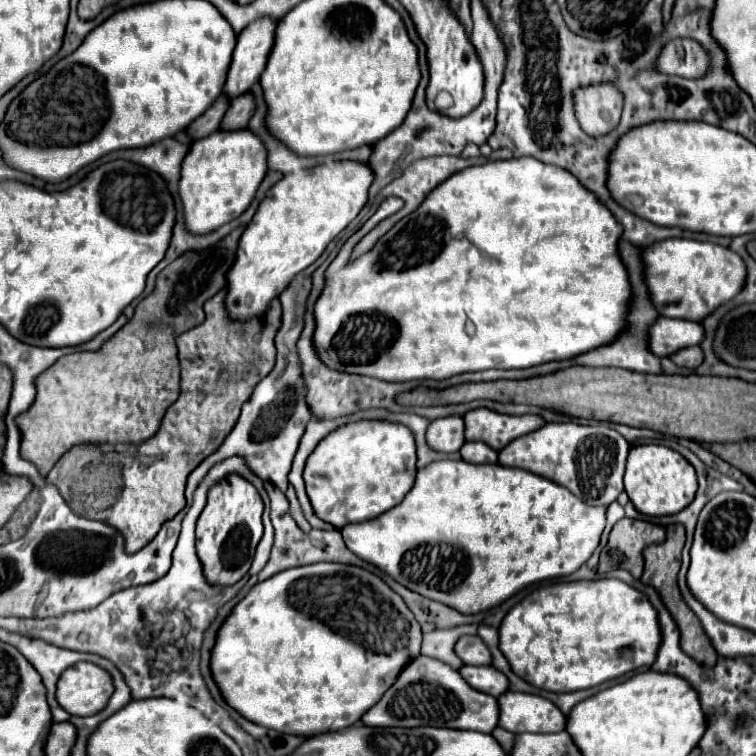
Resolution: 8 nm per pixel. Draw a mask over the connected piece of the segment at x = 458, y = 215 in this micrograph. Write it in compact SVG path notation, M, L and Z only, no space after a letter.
M511 158L511 160L495 160L481 166L469 166L453 178L447 178L427 194L425 202L401 218L385 236L377 240L377 244L359 256L357 260L339 262L337 258L325 270L325 286L315 302L313 318L313 346L321 362L325 362L333 370L341 370L345 374L361 374L373 376L385 382L407 382L407 380L447 380L451 376L463 372L479 372L489 368L509 370L509 368L529 368L537 364L545 364L551 360L567 360L591 348L599 348L617 338L617 334L625 328L627 308L629 308L629 282L627 270L617 256L617 240L621 238L621 224L613 220L611 212L585 190L573 174L543 164L535 158Z

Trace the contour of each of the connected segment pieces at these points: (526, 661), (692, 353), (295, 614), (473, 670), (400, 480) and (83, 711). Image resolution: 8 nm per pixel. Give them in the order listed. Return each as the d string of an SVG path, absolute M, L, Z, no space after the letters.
M617 578L557 582L533 590L523 602L513 606L499 628L499 648L513 672L529 684L549 692L575 692L619 678L629 670L651 666L661 644L657 610L649 598Z
M689 346L687 350L679 350L677 354L669 356L677 366L683 366L683 368L695 368L703 362L703 352L699 346Z
M319 562L319 564L309 564L293 570L285 570L281 574L275 574L273 578L257 584L231 612L231 616L225 620L225 624L217 632L217 644L213 648L211 656L211 670L213 676L221 688L223 698L227 700L229 706L233 706L237 712L241 712L247 720L261 724L265 728L281 730L285 734L303 734L303 736L315 736L323 732L333 732L347 728L355 724L371 706L375 706L377 700L381 700L381 694L397 682L401 670L411 662L413 658L419 656L421 650L421 626L413 618L413 612L407 608L405 600L395 594L379 576L373 572L359 568L359 566L349 566L349 564L329 564L329 562Z
M463 666L459 674L467 680L469 686L495 698L499 698L505 690L509 690L507 676L495 670L493 666Z
M359 420L333 430L317 444L317 450L307 460L303 478L315 514L341 530L347 524L377 518L397 506L415 482L415 462L415 440L405 426Z
M93 662L67 668L57 682L57 702L75 716L93 716L107 706L113 694L113 678Z

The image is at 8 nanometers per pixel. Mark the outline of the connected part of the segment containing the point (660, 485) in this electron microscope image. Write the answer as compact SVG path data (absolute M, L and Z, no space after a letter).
M637 444L631 448L627 458L625 492L641 514L669 516L689 506L695 498L697 476L693 466L679 452L661 444Z

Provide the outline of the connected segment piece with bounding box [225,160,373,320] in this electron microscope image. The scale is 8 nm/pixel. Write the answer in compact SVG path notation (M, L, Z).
M329 160L325 164L303 168L291 174L285 174L265 196L265 200L259 204L253 220L249 222L247 230L241 236L237 260L233 262L233 270L227 272L227 284L229 292L225 298L225 304L229 308L229 314L233 318L261 318L267 312L267 306L273 298L277 298L287 284L293 280L293 276L301 270L305 270L309 264L313 264L327 244L361 212L369 198L369 186L373 182L373 170L369 170L369 164L355 162L355 160Z

